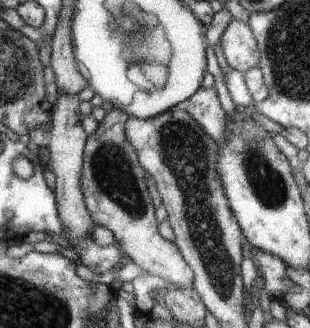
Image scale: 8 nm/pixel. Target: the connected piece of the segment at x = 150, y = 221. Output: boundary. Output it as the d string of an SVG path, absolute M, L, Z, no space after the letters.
M113 107L107 112L99 112L98 127L85 139L84 163L80 174L80 185L84 196L84 203L91 215L92 221L97 226L107 228L113 232L114 240L127 260L134 262L137 266L158 275L171 284L176 284L179 289L191 289L194 274L191 267L185 262L174 242L163 239L157 231L157 220L155 219L155 208L145 183L145 169L141 166L137 151L133 148L124 131L125 121L130 117L128 112Z

